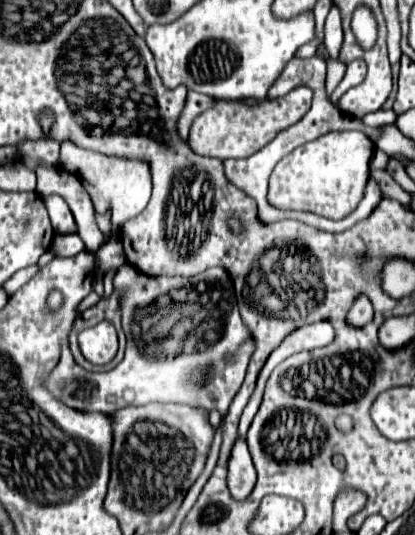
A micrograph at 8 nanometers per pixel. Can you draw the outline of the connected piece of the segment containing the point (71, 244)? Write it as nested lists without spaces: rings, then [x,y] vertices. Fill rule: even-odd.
[[[57,234],[55,236],[55,242],[53,242],[53,250],[57,256],[61,258],[69,258],[69,256],[75,256],[79,252],[85,250],[85,244],[83,240],[79,238],[79,234]]]

